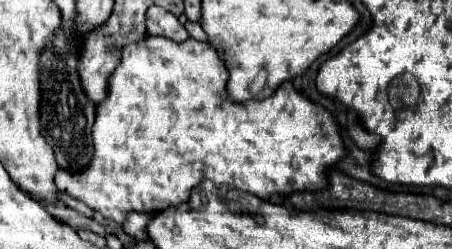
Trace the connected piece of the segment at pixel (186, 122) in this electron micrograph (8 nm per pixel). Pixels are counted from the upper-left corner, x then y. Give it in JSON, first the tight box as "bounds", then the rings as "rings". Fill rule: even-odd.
{"bounds":[55,37,347,223],"rings":[[[147,37],[145,41],[141,41],[141,45],[127,45],[125,51],[121,51],[121,65],[115,69],[111,81],[109,81],[109,95],[103,103],[99,103],[97,107],[97,117],[95,117],[95,125],[93,125],[93,145],[95,145],[95,153],[93,153],[93,161],[89,163],[89,167],[81,173],[69,173],[65,169],[59,169],[55,173],[55,185],[59,191],[87,203],[93,211],[101,213],[107,219],[113,219],[117,223],[123,223],[127,213],[131,211],[139,211],[139,213],[159,213],[165,211],[169,207],[177,207],[181,203],[189,201],[191,189],[195,189],[197,185],[201,185],[205,179],[213,181],[217,187],[233,187],[237,191],[249,193],[259,197],[261,201],[271,201],[273,195],[277,197],[287,197],[291,193],[297,191],[321,191],[329,185],[327,173],[329,169],[333,169],[341,159],[347,157],[345,145],[343,145],[343,137],[339,133],[339,125],[333,119],[333,115],[323,109],[321,105],[309,101],[307,97],[303,97],[291,81],[285,81],[285,85],[281,85],[281,89],[277,89],[277,93],[273,93],[271,97],[263,99],[263,101],[245,101],[245,103],[237,103],[227,95],[227,79],[229,79],[229,71],[223,65],[219,53],[209,45],[209,43],[201,43],[201,41],[183,41],[183,43],[175,43],[169,41],[165,37]]]}

